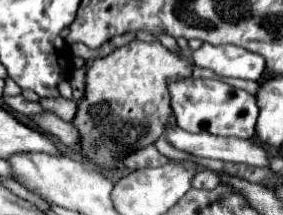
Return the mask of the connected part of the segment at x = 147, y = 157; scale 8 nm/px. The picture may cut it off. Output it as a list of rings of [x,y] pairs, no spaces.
[[[148,145],[146,149],[140,149],[140,151],[124,157],[124,165],[132,171],[144,169],[144,167],[162,167],[166,163],[170,163],[170,159],[164,157],[162,153],[158,153],[158,149],[154,145]]]

